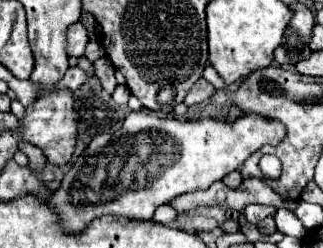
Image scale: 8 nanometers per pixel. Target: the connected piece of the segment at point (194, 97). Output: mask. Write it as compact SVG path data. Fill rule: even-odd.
M198 79L198 83L194 83L194 87L188 91L188 95L186 95L186 99L184 99L184 103L190 107L190 105L198 105L198 103L202 103L204 99L208 99L208 97L212 97L214 95L214 87L206 81L206 79Z

